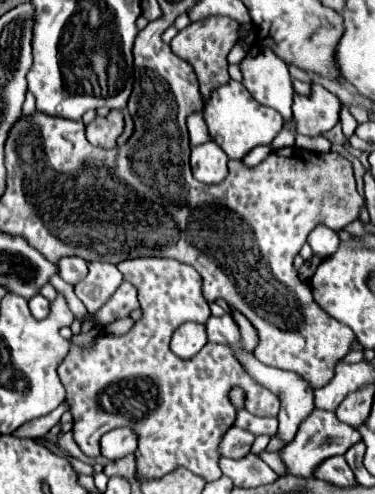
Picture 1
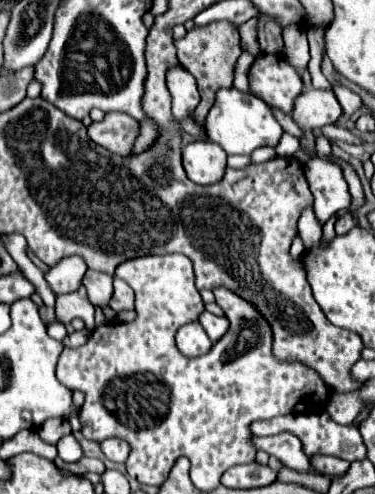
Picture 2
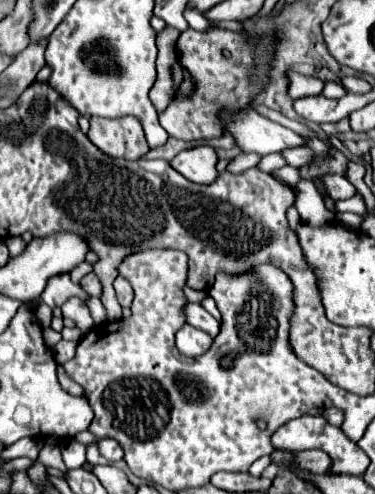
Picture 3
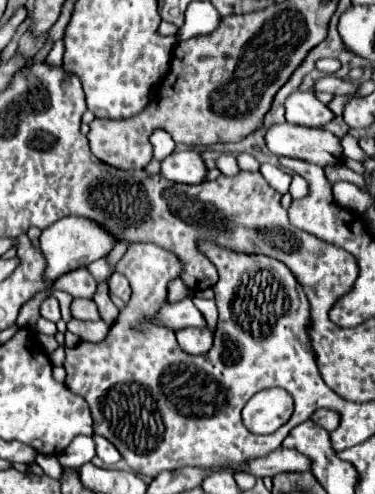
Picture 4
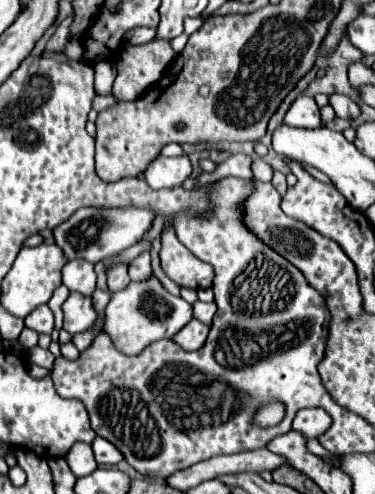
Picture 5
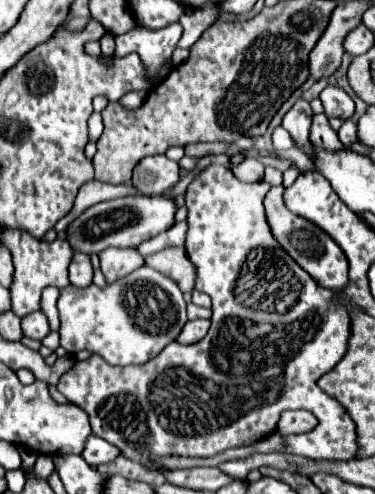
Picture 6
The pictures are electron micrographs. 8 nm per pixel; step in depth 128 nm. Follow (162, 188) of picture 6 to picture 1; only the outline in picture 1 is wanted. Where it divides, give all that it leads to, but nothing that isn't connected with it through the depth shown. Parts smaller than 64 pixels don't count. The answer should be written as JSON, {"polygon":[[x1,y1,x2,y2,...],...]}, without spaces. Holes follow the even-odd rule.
{"polygon":[[212,140,200,146,192,146,190,166,196,180,204,184,220,184,228,176,226,164,228,164,228,156]]}

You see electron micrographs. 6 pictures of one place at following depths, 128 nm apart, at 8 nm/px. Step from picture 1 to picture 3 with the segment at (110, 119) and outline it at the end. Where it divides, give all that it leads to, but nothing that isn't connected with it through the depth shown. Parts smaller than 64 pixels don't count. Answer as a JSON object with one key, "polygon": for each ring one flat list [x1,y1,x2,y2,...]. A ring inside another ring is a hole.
{"polygon":[[136,116,124,118,90,118,88,140,106,156,140,160,148,152,144,130]]}

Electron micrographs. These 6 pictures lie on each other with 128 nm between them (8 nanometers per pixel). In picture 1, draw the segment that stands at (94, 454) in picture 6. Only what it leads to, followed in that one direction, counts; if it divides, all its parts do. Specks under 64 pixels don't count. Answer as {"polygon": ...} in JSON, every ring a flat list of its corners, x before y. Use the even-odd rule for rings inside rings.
{"polygon":[[116,428,116,430,110,430,108,434,102,436,100,452,104,458,114,462,114,460,124,458,128,454,134,454,136,444,138,444,138,438,130,428]]}

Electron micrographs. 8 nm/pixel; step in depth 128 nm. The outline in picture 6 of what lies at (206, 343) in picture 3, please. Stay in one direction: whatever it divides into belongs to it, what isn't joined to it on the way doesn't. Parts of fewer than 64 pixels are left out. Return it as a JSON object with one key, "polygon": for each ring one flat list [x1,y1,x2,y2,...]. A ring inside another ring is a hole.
{"polygon":[[190,320,190,322,186,322,182,334,178,336,178,342,180,344,194,344,206,336,208,328,210,328,210,320]]}

